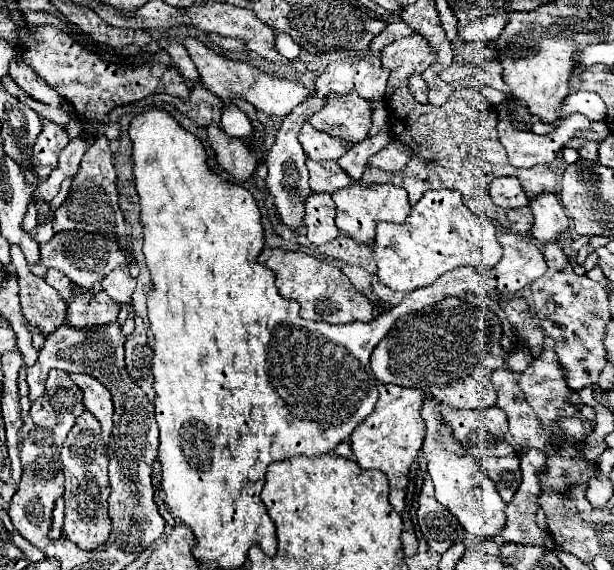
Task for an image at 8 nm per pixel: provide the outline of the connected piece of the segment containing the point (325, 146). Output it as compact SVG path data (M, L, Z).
M308 122L302 124L298 132L298 142L302 144L306 156L316 162L338 160L342 154L346 154L346 150L350 150L350 144L346 144L344 140L336 140L326 132L318 132Z

